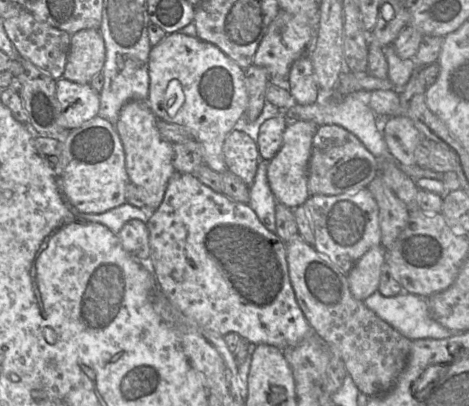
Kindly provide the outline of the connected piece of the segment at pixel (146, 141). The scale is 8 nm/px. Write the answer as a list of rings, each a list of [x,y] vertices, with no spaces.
[[[130,100],[119,112],[116,131],[121,139],[126,170],[130,182],[142,187],[146,192],[148,212],[154,212],[162,203],[168,182],[175,172],[173,166],[173,143],[163,138],[157,129],[158,118],[150,110],[147,102]]]

